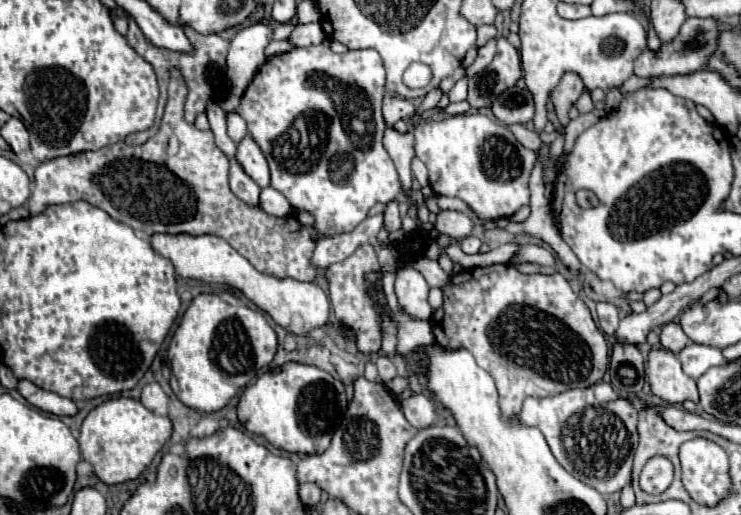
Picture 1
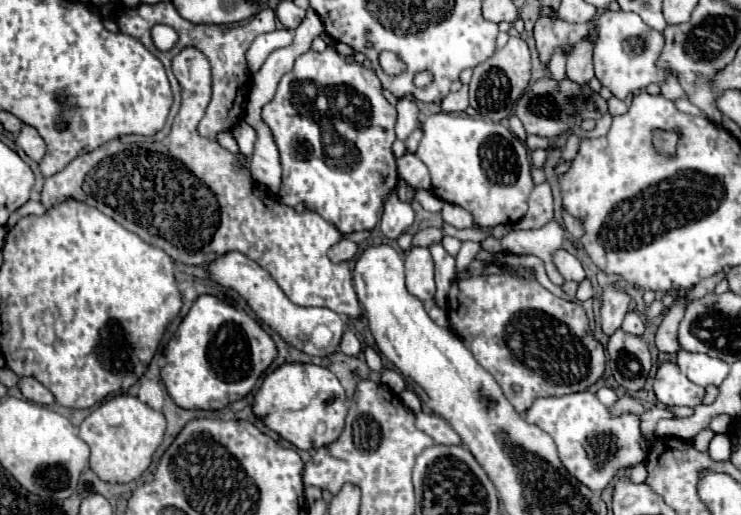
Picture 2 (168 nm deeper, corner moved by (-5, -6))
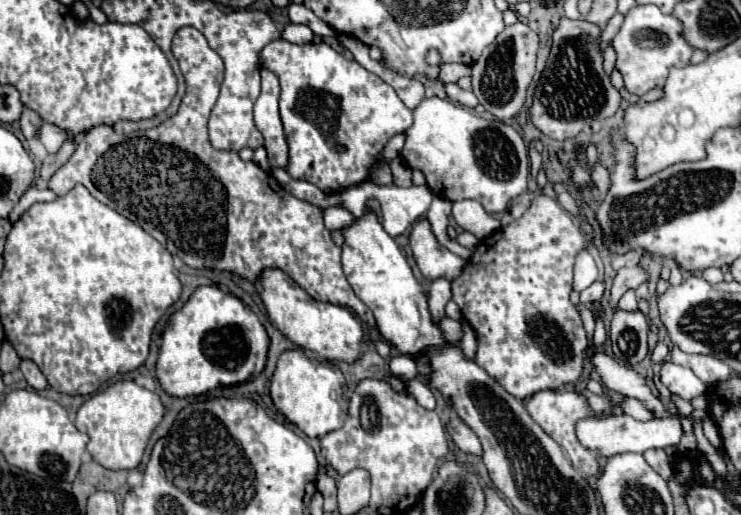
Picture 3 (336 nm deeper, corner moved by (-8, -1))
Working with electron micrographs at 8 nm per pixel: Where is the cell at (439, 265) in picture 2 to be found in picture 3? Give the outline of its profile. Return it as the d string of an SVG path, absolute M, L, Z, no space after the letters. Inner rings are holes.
M436 279L428 291L430 291L428 293L428 309L432 313L432 321L436 321L436 325L440 325L440 321L444 319L444 305L452 297L450 283L446 279Z

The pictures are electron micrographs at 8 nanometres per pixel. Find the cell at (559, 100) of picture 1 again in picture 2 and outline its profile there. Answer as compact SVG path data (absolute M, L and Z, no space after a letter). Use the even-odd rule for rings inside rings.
M585 40L575 46L575 50L567 56L567 78L577 84L585 84L593 78L593 42Z

